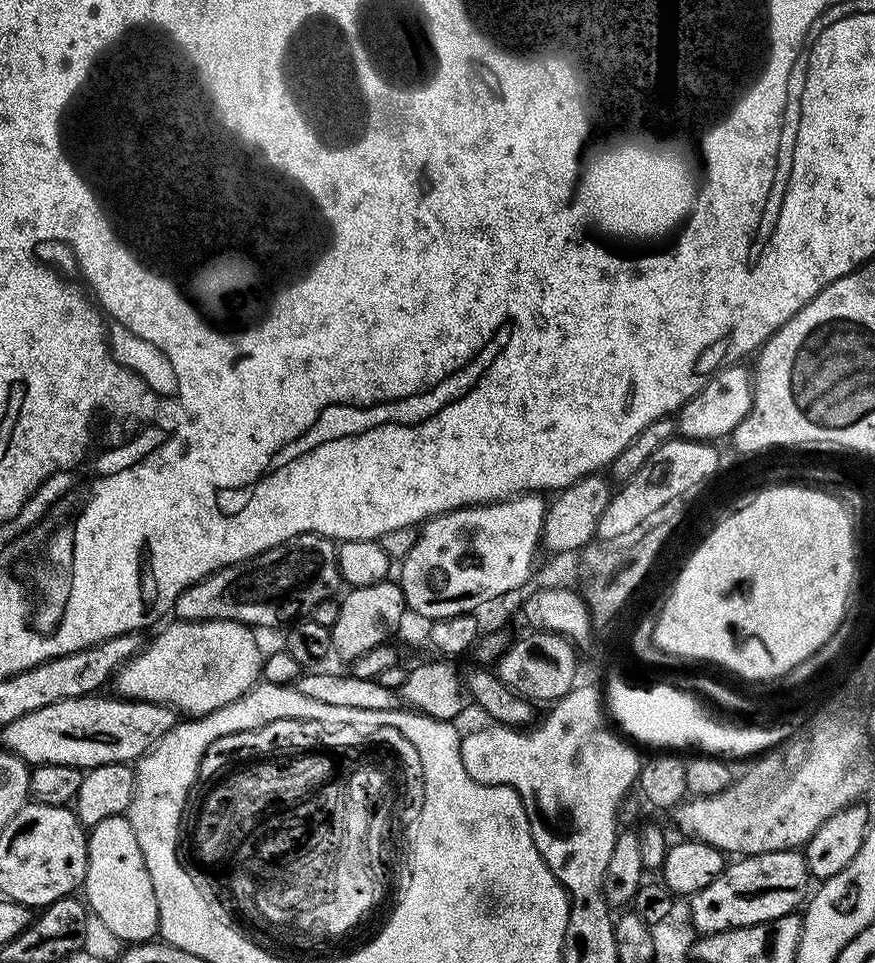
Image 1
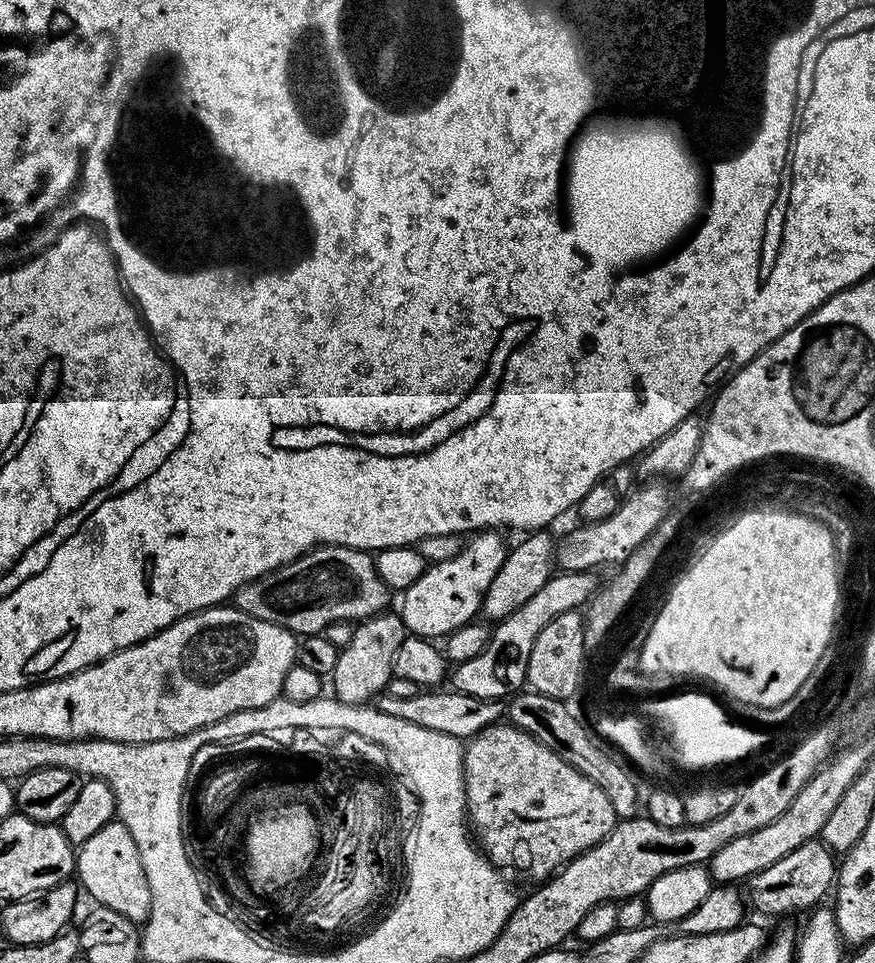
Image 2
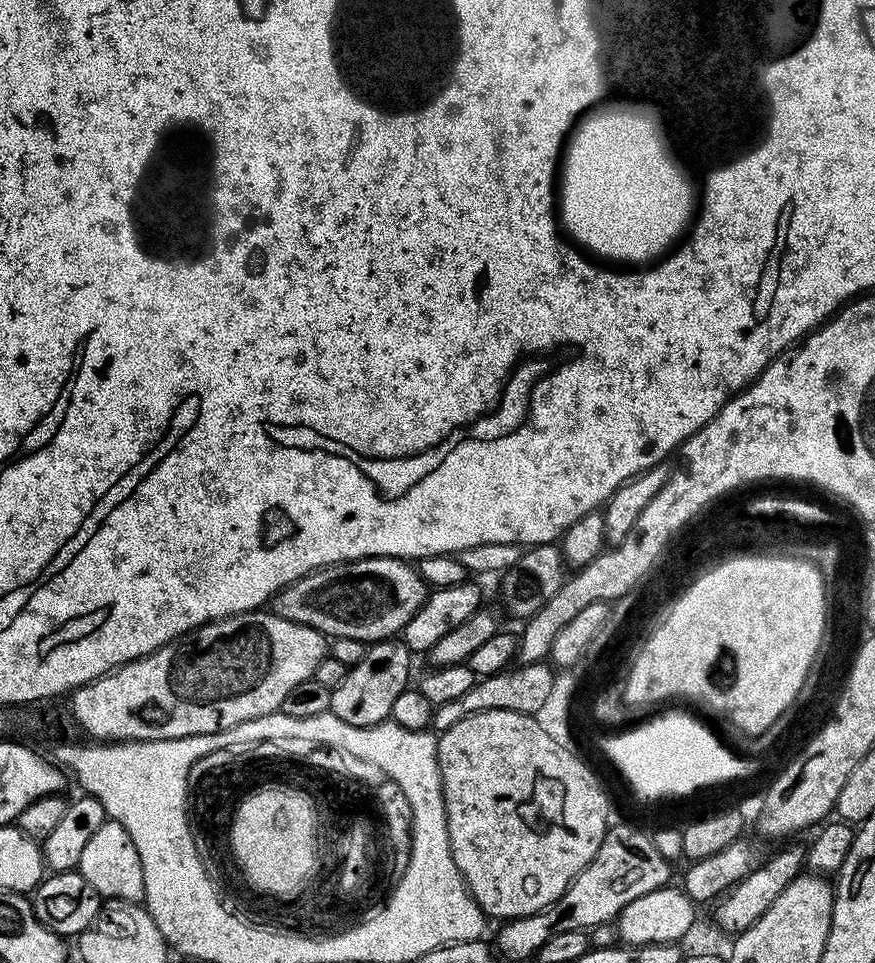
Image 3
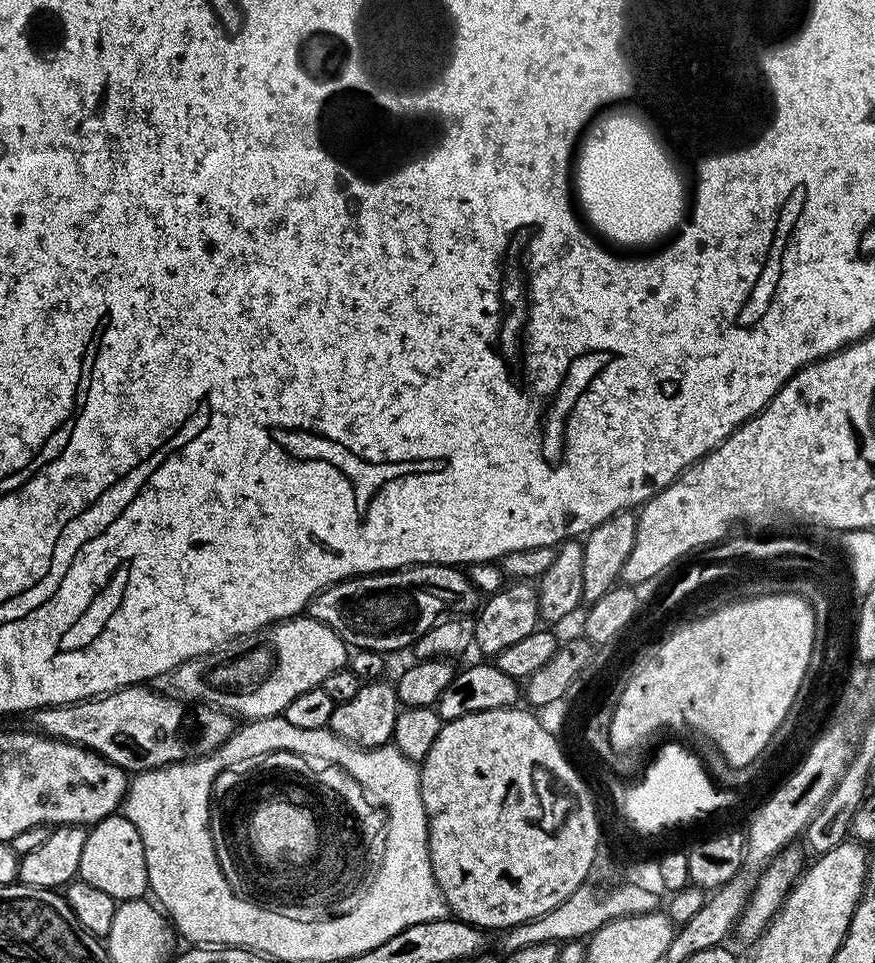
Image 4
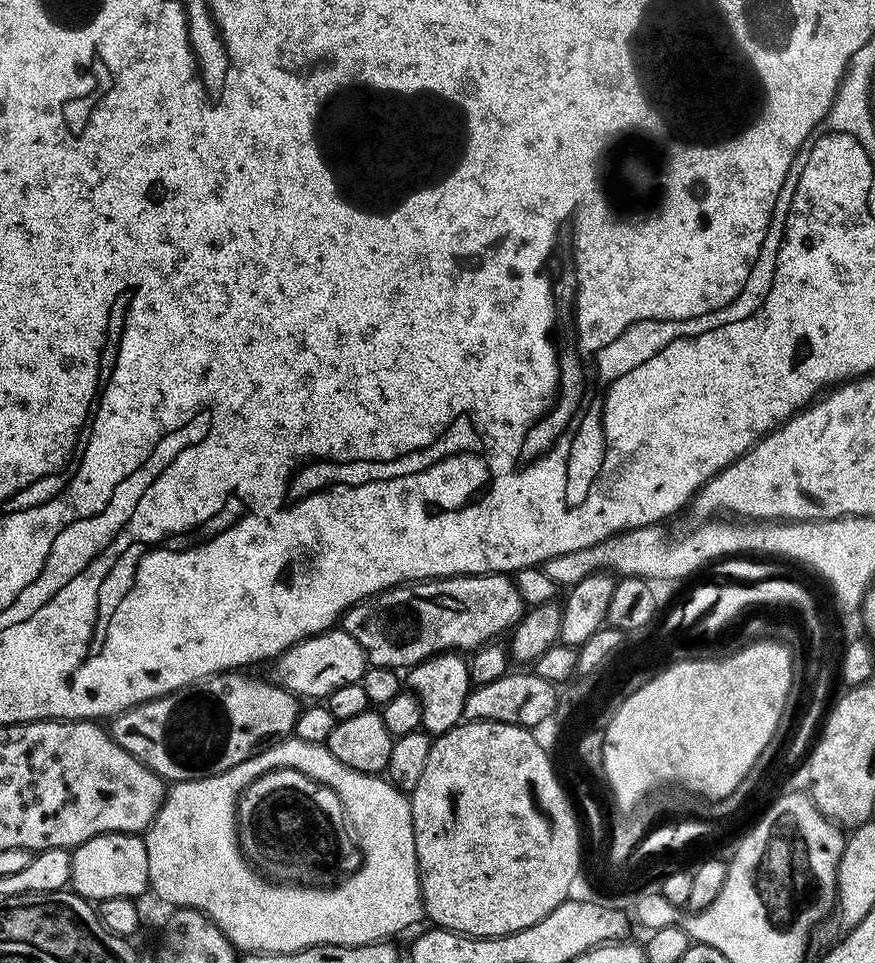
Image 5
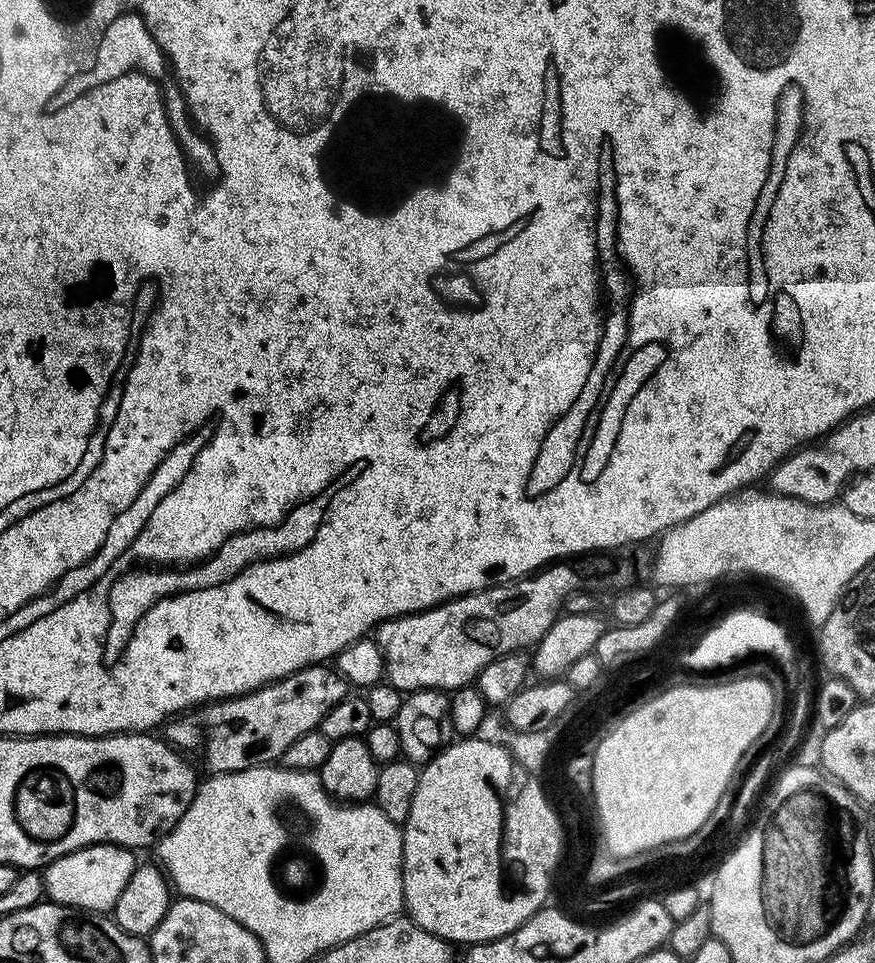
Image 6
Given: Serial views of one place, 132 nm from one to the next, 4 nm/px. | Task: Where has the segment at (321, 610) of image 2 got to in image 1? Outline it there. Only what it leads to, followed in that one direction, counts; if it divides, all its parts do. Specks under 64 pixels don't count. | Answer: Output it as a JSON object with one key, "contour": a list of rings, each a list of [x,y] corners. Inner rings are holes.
{"contour":[[[297,536],[295,540],[289,540],[279,544],[277,548],[271,548],[269,552],[263,552],[255,560],[232,564],[204,580],[199,580],[177,598],[174,616],[176,620],[233,620],[257,630],[276,628],[279,624],[291,626],[311,617],[312,611],[319,603],[333,599],[337,595],[335,592],[340,586],[342,587],[342,579],[337,545],[326,536]]]}

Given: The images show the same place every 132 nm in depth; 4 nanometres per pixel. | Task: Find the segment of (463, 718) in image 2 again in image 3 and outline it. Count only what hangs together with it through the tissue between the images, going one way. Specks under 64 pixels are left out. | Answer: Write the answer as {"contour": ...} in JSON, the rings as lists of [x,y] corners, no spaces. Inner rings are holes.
{"contour":[[[541,662],[538,664],[520,664],[514,672],[513,670],[505,670],[494,674],[493,676],[486,676],[477,679],[474,686],[470,686],[470,690],[466,690],[466,694],[462,694],[462,698],[453,698],[451,702],[442,702],[435,705],[432,710],[431,727],[437,733],[450,730],[450,726],[454,726],[457,722],[462,722],[462,718],[470,718],[470,714],[478,714],[486,710],[514,710],[521,712],[527,716],[534,716],[536,712],[545,705],[548,701],[550,690],[554,687],[554,682],[557,673],[554,671],[553,665],[548,662]]]}

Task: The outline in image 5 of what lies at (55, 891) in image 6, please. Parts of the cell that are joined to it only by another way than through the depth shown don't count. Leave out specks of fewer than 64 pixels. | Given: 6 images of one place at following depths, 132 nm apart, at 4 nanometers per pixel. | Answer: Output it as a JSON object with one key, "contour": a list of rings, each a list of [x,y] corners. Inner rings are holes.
{"contour":[[[111,832],[90,838],[72,852],[71,891],[84,900],[99,902],[106,898],[140,898],[149,891],[148,859],[144,836],[134,832]]]}

